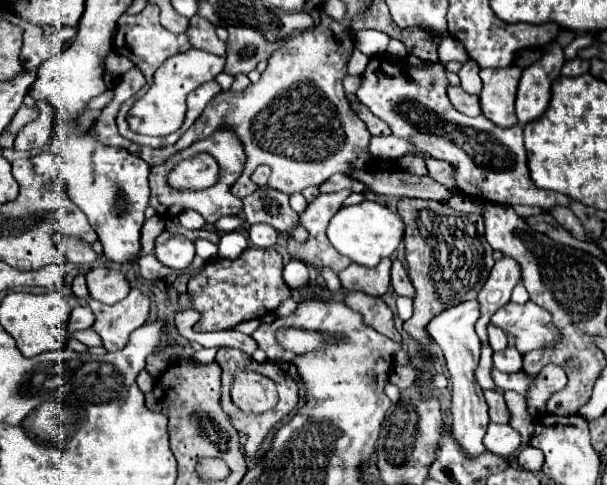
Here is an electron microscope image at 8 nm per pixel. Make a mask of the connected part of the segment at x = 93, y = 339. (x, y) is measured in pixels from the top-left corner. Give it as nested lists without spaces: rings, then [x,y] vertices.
[[[89,328],[89,330],[81,330],[81,332],[75,332],[73,336],[75,336],[79,342],[83,342],[85,346],[89,346],[89,348],[93,348],[93,346],[103,346],[99,334],[95,334],[93,328]]]

